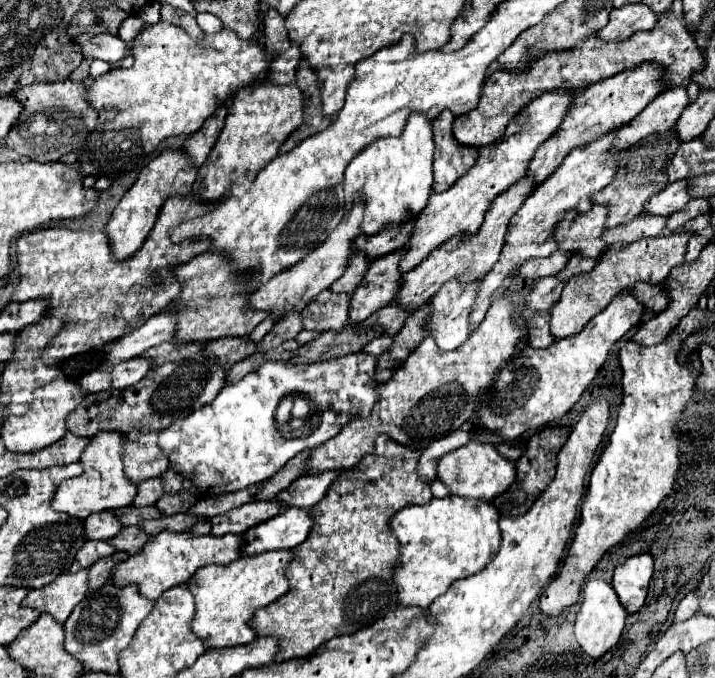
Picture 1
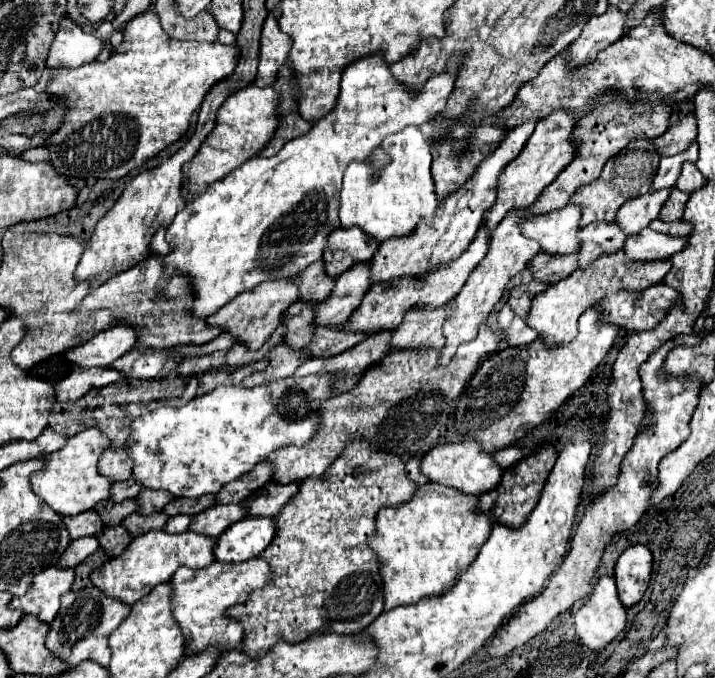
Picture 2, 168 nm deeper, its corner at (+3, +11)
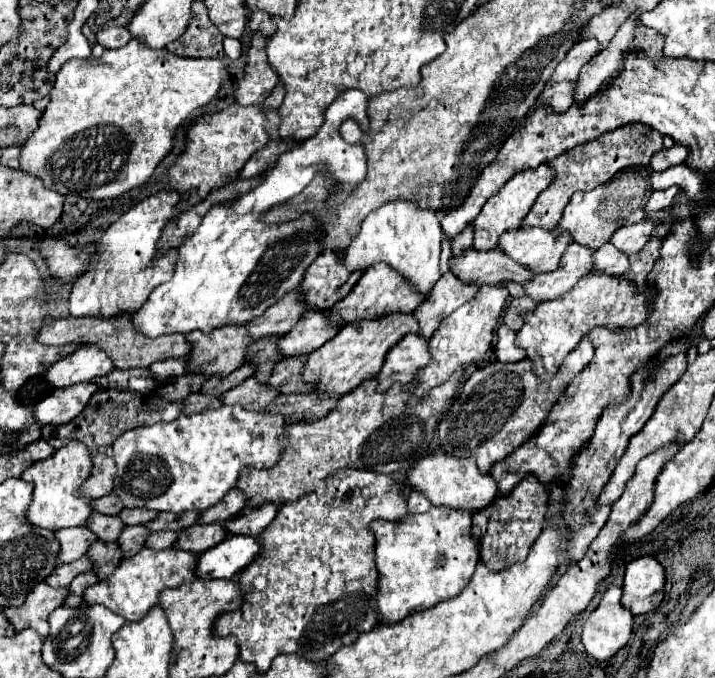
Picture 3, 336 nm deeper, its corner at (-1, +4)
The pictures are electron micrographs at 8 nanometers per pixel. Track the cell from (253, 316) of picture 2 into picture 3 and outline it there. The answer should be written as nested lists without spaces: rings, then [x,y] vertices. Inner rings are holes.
[[[226,323],[226,327],[218,327],[210,333],[188,333],[186,337],[192,343],[192,351],[188,357],[190,371],[224,377],[244,365],[248,345],[252,343],[246,327],[248,325],[244,323]]]

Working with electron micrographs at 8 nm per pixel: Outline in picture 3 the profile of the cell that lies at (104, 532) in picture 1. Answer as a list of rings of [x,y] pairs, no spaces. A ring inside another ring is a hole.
[[[68,527],[68,529],[58,529],[56,537],[60,541],[60,553],[58,559],[62,563],[72,563],[78,557],[86,555],[88,547],[98,539],[88,527]]]

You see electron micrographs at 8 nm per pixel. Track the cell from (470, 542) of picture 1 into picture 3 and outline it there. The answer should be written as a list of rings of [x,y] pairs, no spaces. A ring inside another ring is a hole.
[[[430,507],[426,513],[408,513],[400,521],[376,519],[370,529],[376,535],[376,569],[378,569],[378,613],[382,623],[398,623],[414,611],[424,611],[440,603],[442,599],[452,599],[466,587],[472,579],[476,565],[480,561],[478,545],[470,535],[472,513],[448,507]]]

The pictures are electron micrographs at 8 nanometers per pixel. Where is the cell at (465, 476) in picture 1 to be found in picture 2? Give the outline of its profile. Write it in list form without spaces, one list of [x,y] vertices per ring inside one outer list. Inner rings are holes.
[[[456,442],[456,444],[442,444],[434,446],[422,456],[420,472],[436,484],[444,484],[450,488],[456,488],[464,494],[480,496],[484,492],[494,490],[502,480],[502,468],[494,462],[492,454],[486,454],[478,448],[478,442]]]

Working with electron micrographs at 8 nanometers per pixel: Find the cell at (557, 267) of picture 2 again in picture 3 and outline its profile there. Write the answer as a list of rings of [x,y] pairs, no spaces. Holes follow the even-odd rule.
[[[468,249],[458,261],[452,263],[454,275],[464,283],[496,283],[496,281],[516,281],[526,285],[534,279],[534,271],[522,267],[518,261],[510,259],[504,251],[490,249],[478,251]]]

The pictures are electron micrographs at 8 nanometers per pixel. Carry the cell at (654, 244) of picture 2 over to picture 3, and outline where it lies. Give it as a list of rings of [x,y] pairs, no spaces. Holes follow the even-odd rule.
[[[606,243],[594,251],[594,265],[598,271],[608,275],[622,275],[626,269],[630,269],[630,259],[628,255],[622,255],[622,251],[618,251],[612,243]]]

